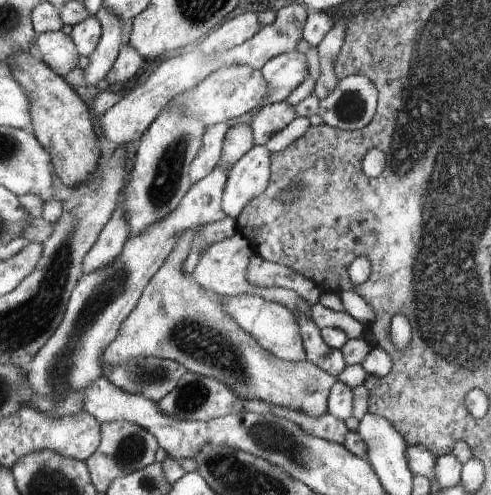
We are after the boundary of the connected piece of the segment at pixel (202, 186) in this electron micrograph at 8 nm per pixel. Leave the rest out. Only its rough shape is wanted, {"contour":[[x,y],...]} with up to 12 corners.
{"contour":[[227,171],[82,275],[27,368],[26,404],[56,418],[81,389],[179,233],[227,217]]}

